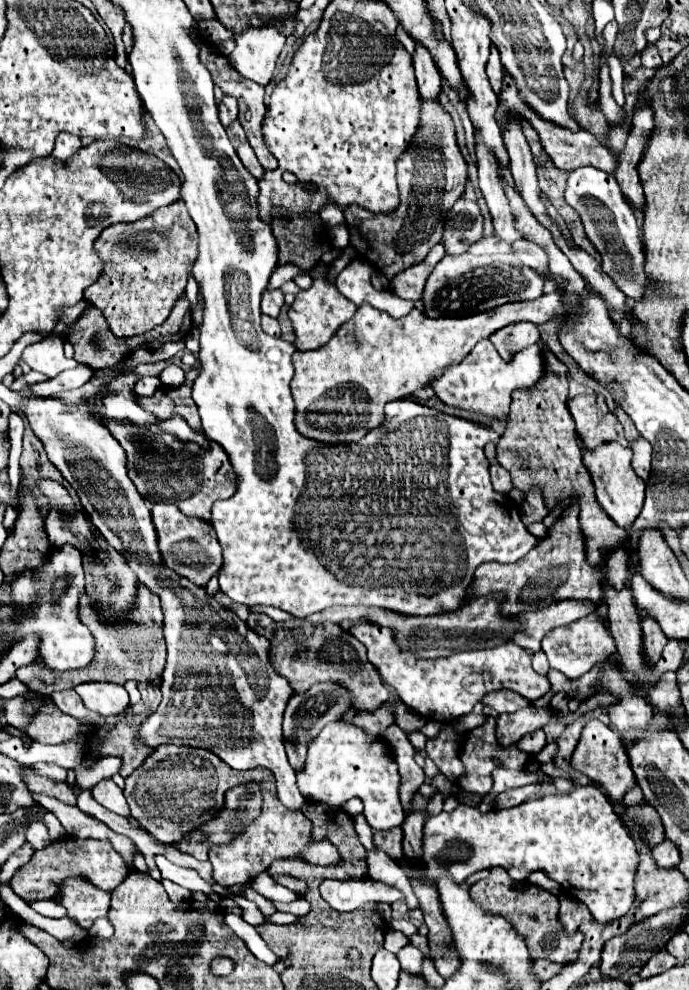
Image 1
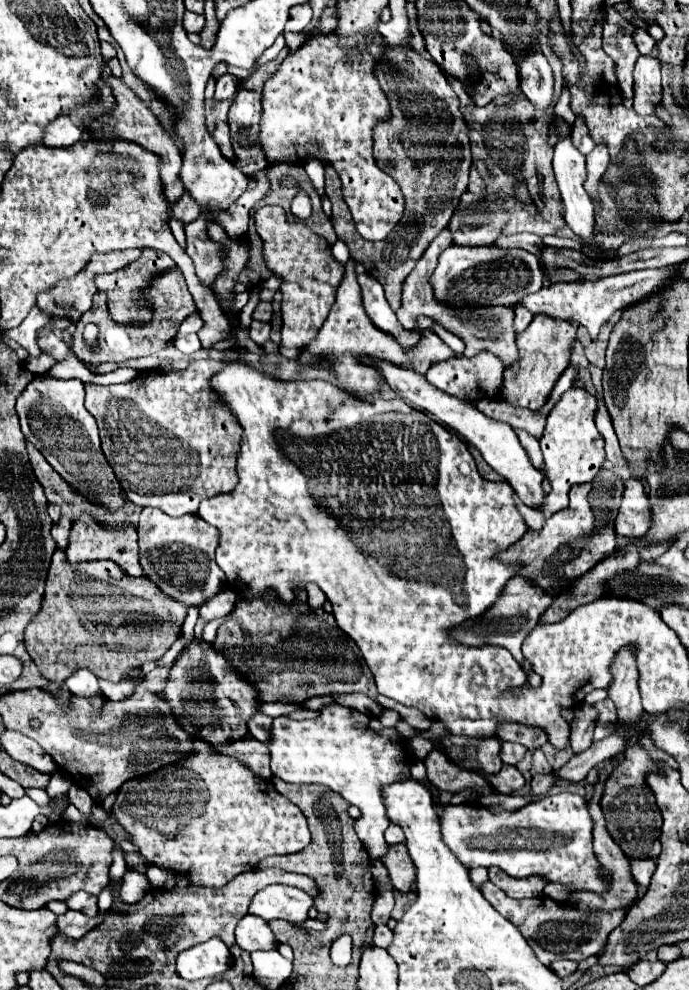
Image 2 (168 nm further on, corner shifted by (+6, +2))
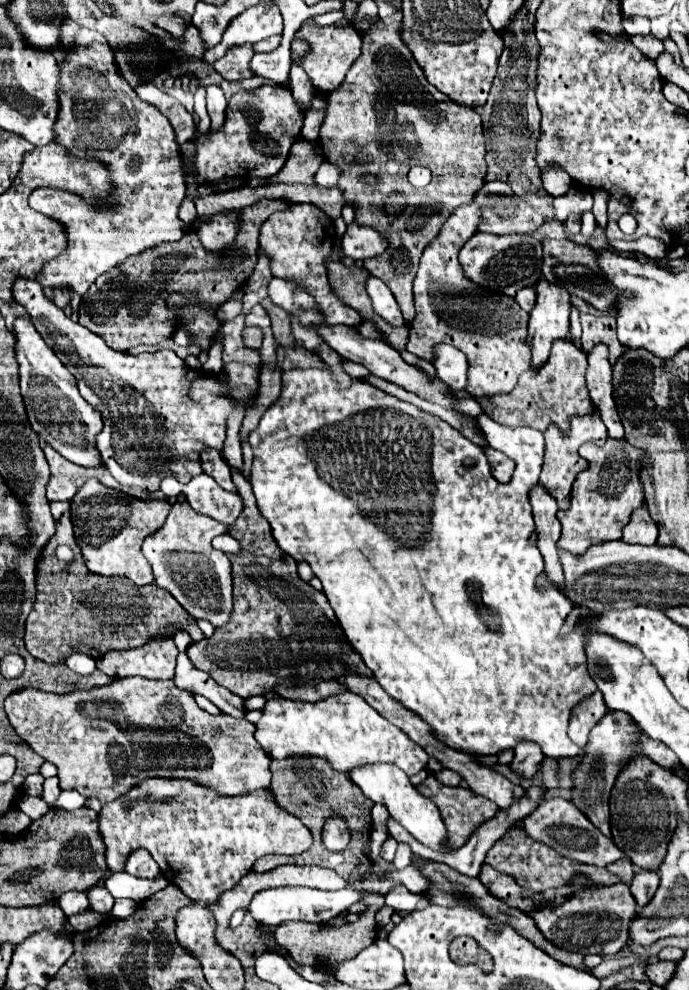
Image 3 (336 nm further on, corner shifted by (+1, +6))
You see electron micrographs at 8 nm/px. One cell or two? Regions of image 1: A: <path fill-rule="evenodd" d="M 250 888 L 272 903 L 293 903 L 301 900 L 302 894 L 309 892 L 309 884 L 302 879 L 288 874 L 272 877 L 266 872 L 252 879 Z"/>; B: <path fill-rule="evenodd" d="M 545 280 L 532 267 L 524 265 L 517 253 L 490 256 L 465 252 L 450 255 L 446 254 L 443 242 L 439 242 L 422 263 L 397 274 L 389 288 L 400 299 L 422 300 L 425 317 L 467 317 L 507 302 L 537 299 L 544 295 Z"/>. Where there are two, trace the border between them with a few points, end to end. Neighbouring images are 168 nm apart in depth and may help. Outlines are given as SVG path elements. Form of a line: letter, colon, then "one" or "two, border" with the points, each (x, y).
A: two, border (274, 877), (276, 882), (301, 894)
B: two, border (446, 254), (428, 275), (422, 291), (422, 299)

